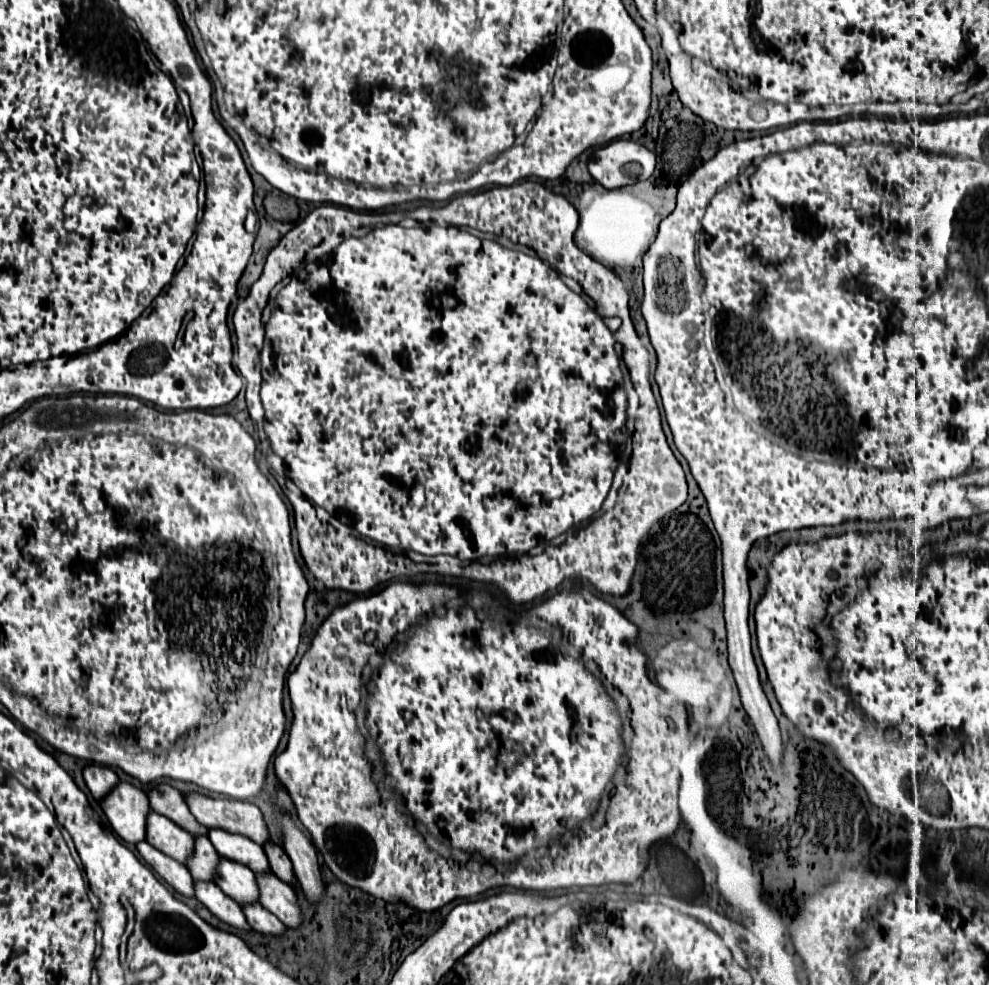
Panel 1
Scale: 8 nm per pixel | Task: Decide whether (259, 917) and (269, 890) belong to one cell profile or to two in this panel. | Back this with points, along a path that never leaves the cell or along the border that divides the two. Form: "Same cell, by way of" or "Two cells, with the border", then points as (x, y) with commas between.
Two cells, with the border (259, 902), (268, 911), (270, 911), (270, 913), (276, 915), (276, 917), (287, 927)

